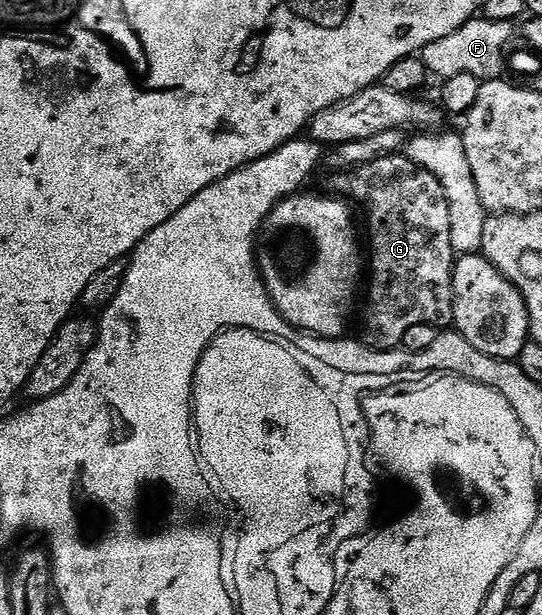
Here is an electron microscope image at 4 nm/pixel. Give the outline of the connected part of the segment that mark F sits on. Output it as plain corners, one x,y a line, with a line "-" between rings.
483,16
472,18
462,24
458,32
450,32
450,36
434,40
434,44
423,50
422,59
427,73
432,76
437,74
437,79
440,80
463,74
481,80
499,79
506,70
506,51
509,49
508,41
512,38
512,29
514,26
510,22
495,22

